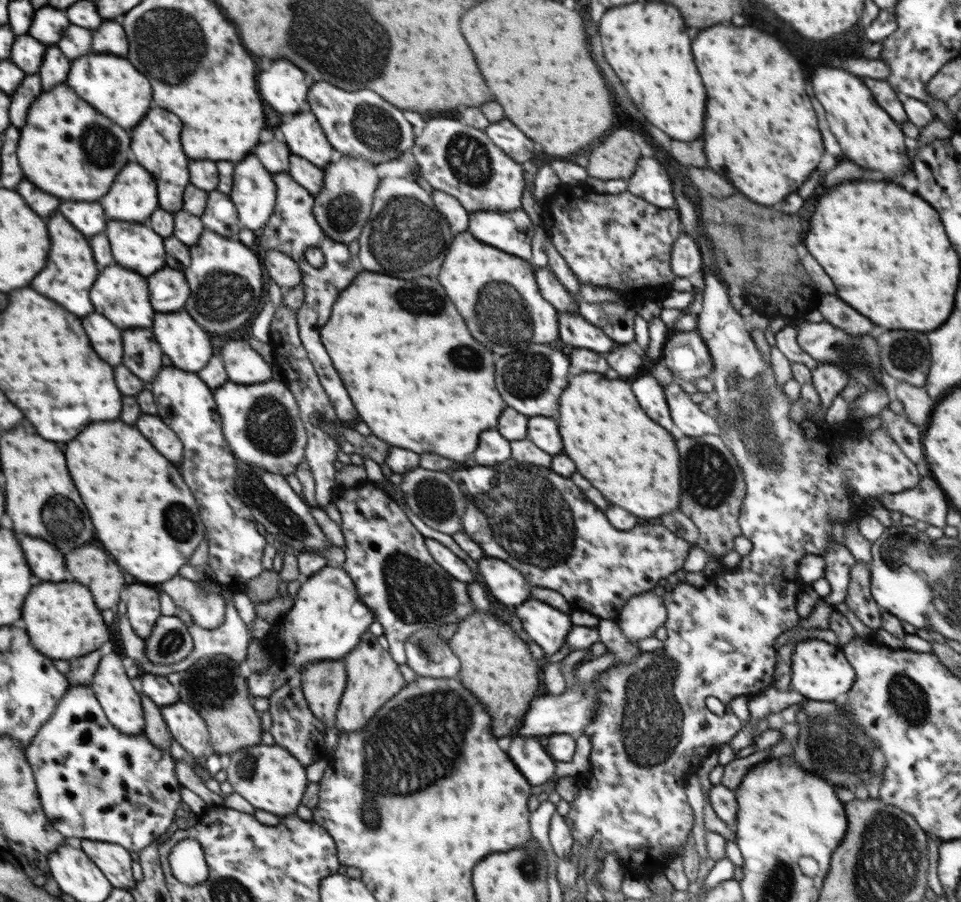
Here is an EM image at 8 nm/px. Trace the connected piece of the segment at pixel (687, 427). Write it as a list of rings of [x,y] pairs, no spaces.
[[[672,382],[664,387],[664,394],[672,420],[685,436],[734,435],[734,432],[720,428],[718,420],[702,412],[699,404],[694,404],[690,395],[678,383]]]

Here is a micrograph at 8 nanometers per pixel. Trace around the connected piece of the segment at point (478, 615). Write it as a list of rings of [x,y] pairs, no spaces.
[[[475,610],[461,619],[458,623],[458,631],[448,639],[448,646],[452,648],[452,652],[458,656],[462,664],[460,680],[464,688],[468,688],[492,716],[492,736],[500,738],[500,736],[510,736],[510,732],[516,732],[516,728],[512,728],[512,722],[522,720],[524,712],[528,710],[534,698],[534,692],[538,690],[538,678],[536,678],[538,664],[532,660],[528,646],[514,634],[514,630],[508,624],[498,622],[496,616],[480,610]]]

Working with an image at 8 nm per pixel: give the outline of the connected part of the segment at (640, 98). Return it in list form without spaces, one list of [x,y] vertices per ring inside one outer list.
[[[634,2],[620,8],[610,8],[604,12],[598,24],[598,34],[604,48],[604,58],[608,60],[612,70],[618,74],[620,82],[626,86],[628,94],[632,96],[636,108],[646,116],[650,124],[666,132],[670,138],[682,140],[682,142],[690,142],[702,136],[706,90],[694,66],[694,58],[690,50],[692,40],[686,32],[686,24],[674,6],[666,6],[662,2],[646,2],[646,4]]]

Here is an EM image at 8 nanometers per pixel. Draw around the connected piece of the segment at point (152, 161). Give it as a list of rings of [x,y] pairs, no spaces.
[[[152,108],[152,112],[144,116],[144,124],[138,124],[132,130],[132,148],[136,148],[136,156],[140,156],[140,164],[144,164],[148,172],[158,174],[156,180],[160,180],[160,206],[168,212],[182,210],[182,194],[184,188],[190,184],[188,158],[182,152],[180,130],[182,130],[180,118],[162,108]]]

